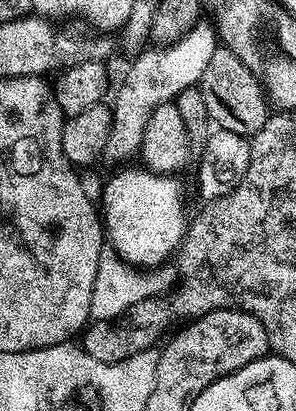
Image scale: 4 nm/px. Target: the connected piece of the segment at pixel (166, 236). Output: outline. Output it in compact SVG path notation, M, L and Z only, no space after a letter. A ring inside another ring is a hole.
M143 168L130 174L125 169L116 169L116 174L102 183L101 225L106 241L110 249L132 267L159 266L170 254L172 257L178 251L179 243L187 232L189 213L183 207L183 186L178 177L169 174L152 174Z

